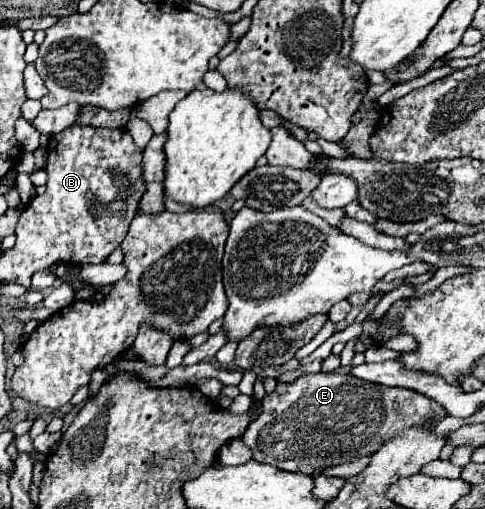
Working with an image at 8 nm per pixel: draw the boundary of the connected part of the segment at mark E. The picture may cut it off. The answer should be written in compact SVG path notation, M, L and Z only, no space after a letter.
M317 372L301 376L293 384L279 384L273 394L265 396L261 416L255 422L251 422L241 440L253 452L253 460L257 462L279 466L287 472L319 474L323 468L351 462L359 456L371 456L375 450L381 448L385 440L393 438L403 428L425 424L429 420L441 422L445 416L447 412L435 400L419 392L363 382L351 374Z

